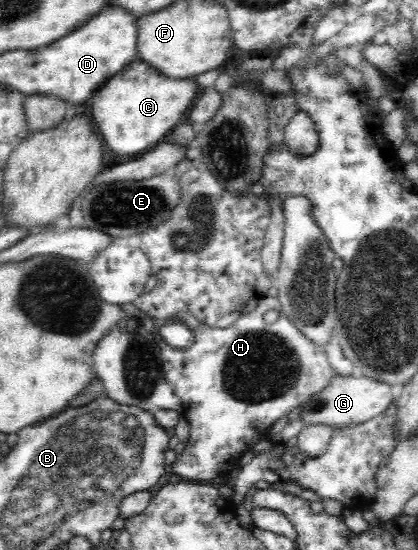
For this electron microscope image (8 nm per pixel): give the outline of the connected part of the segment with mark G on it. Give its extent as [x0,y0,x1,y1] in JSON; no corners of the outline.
[292,374,393,430]

